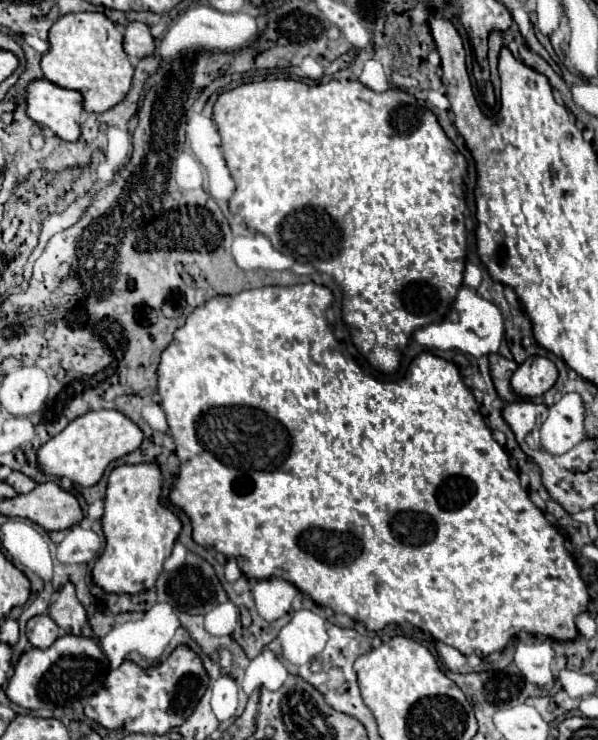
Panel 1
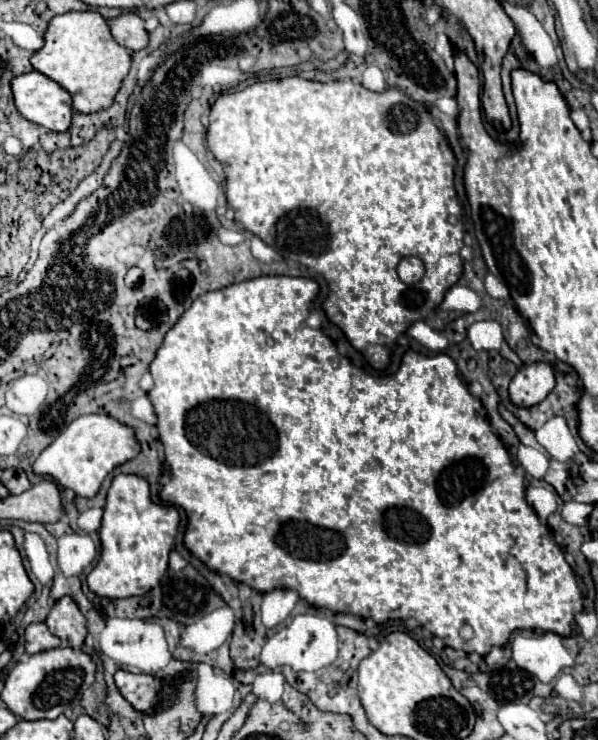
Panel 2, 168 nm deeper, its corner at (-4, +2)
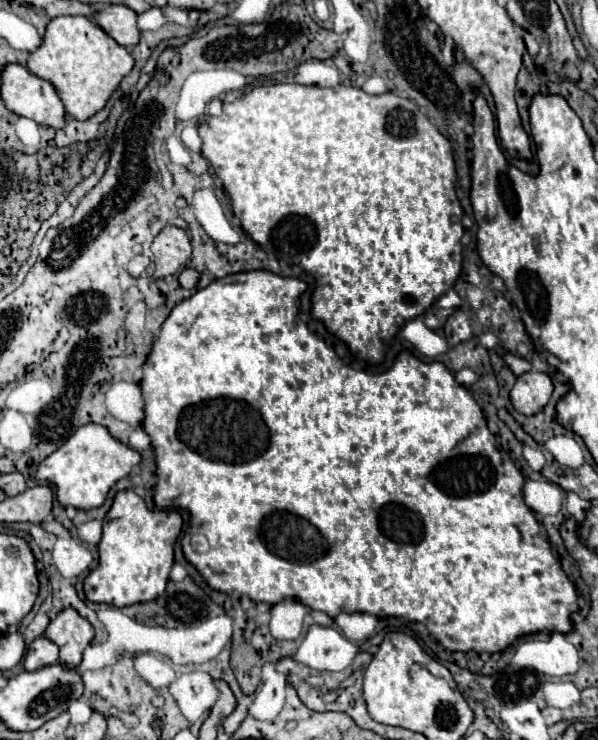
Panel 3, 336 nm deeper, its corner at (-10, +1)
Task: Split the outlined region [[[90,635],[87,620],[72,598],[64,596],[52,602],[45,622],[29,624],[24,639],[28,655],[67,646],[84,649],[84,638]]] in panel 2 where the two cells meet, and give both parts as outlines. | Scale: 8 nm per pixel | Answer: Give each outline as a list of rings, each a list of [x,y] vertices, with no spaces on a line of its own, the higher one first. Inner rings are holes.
[[[64,596],[52,602],[51,610],[45,618],[50,633],[58,636],[62,646],[84,649],[84,638],[90,635],[87,620],[72,598]]]
[[[45,622],[29,624],[24,634],[26,652],[28,655],[59,648],[62,643],[58,636],[50,633]]]

